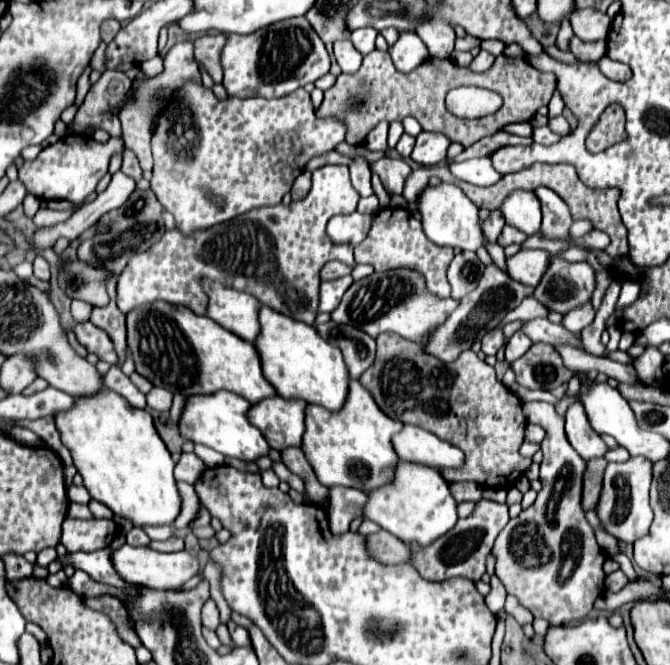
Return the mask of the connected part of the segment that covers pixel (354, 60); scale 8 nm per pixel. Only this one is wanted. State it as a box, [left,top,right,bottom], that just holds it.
[334,40,362,72]

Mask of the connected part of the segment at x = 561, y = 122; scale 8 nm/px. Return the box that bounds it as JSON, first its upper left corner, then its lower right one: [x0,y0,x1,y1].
[548,116,572,136]

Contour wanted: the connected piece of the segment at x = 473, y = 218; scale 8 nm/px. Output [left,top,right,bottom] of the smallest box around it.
[418,184,482,250]

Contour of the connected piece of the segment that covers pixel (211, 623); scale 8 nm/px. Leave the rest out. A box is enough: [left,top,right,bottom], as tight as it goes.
[202,598,220,630]

